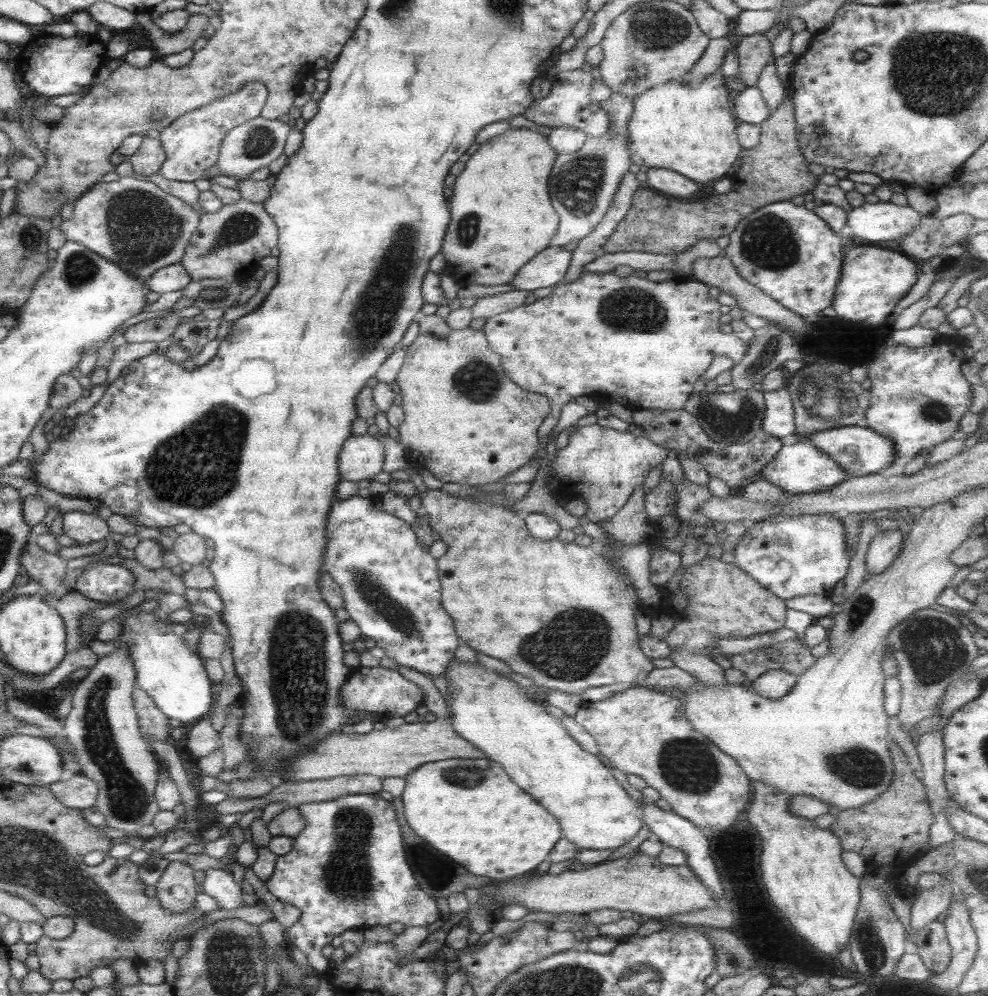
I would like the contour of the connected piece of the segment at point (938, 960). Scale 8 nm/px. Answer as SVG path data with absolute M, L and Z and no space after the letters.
M941 918L928 922L915 935L911 950L921 958L931 974L939 974L950 962L950 949L945 940Z

